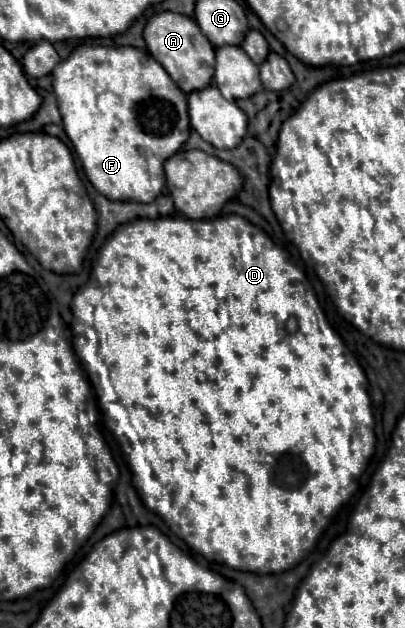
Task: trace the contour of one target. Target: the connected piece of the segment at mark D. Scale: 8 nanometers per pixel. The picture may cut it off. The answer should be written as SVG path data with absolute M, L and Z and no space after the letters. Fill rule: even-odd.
M238 214L218 216L212 220L160 216L154 220L136 218L132 222L120 224L100 248L88 284L82 286L72 300L73 349L98 396L98 410L102 414L101 418L104 418L106 428L110 428L110 432L116 436L126 454L132 472L132 482L142 502L152 512L160 514L170 526L170 530L178 538L182 538L194 552L202 554L210 562L220 562L234 570L274 574L294 568L312 550L314 540L320 536L334 512L356 492L356 480L364 472L366 462L374 452L374 418L370 410L366 374L356 362L354 354L346 348L342 338L332 332L332 326L328 324L322 308L314 304L310 308L310 302L306 300L308 292L310 286L306 282L306 276L298 266L290 262L288 252L278 248L260 228L256 228L246 218ZM290 316L294 316L298 322L298 330L294 334L286 330L286 322Z

